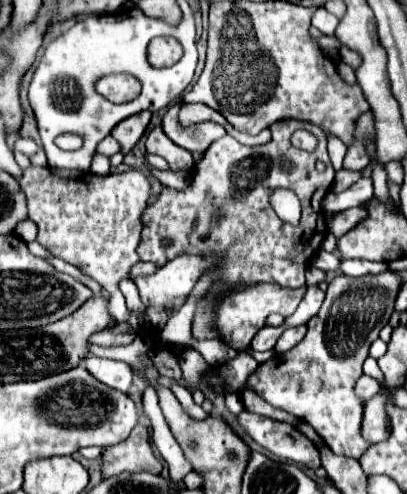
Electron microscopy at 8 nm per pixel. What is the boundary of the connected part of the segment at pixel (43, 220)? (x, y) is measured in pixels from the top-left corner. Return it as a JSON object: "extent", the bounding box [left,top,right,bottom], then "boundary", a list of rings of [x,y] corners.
{"extent":[20,166,150,325],"boundary":[[[32,166],[24,170],[20,180],[20,188],[26,194],[28,204],[28,218],[36,222],[38,236],[36,240],[56,258],[62,258],[76,266],[82,274],[94,278],[110,293],[108,311],[118,323],[127,322],[139,325],[139,315],[129,312],[124,297],[119,290],[118,282],[122,278],[130,278],[130,266],[138,262],[136,246],[140,242],[140,216],[150,200],[150,182],[144,172],[128,170],[120,174],[96,176],[92,172],[78,172],[78,170],[56,170],[56,168],[38,168]]]}

